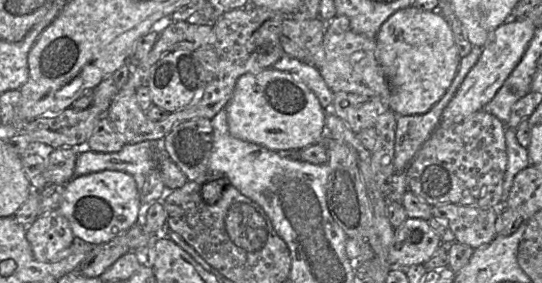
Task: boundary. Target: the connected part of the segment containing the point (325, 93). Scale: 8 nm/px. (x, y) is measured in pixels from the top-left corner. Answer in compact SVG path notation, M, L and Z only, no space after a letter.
M284 55L272 68L295 76L315 94L323 109L332 109L333 92L327 86L316 67L303 63L296 58Z

